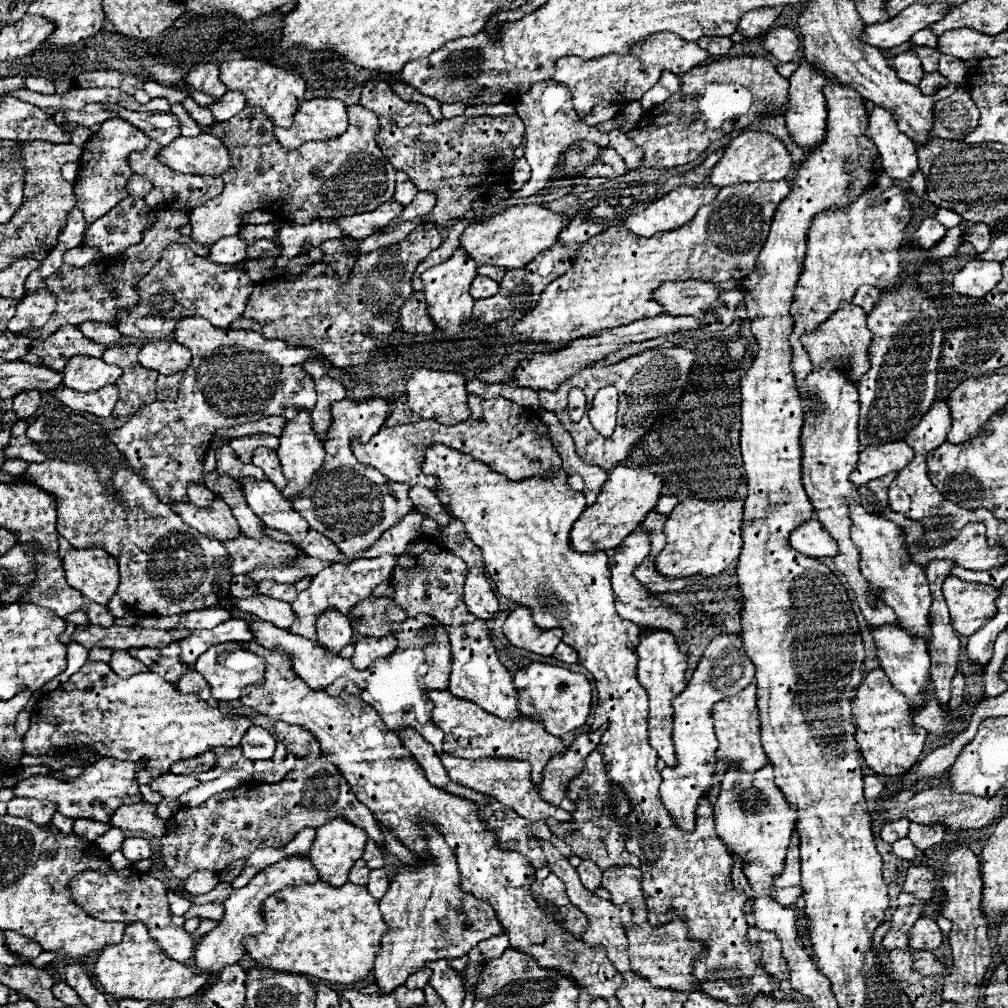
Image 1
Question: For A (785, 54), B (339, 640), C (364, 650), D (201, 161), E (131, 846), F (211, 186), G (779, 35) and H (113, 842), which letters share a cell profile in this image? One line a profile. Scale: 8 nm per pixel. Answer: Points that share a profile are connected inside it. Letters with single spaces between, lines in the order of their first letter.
A G
B
C
D
E
F
H

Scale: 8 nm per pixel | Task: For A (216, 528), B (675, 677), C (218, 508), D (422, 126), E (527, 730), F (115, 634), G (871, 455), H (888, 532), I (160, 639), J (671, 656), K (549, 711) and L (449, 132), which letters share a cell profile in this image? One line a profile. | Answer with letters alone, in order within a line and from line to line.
A C
B J
D L
E
F I
G
H
K

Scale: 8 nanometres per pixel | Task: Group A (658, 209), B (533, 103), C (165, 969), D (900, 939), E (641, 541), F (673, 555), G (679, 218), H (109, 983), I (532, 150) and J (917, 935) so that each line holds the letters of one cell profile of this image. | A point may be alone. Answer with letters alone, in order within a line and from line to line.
A G
B I
C H
D
E
F
J

